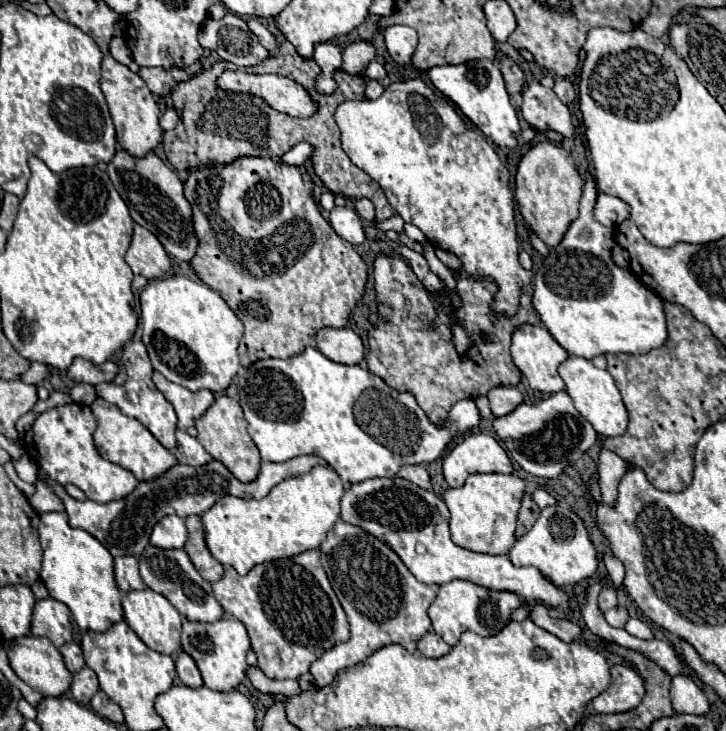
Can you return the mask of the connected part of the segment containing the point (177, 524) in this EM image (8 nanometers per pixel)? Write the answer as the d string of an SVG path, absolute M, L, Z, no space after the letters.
M165 516L161 518L151 534L151 544L163 550L169 548L183 548L187 540L187 528L185 528L185 520L179 516Z

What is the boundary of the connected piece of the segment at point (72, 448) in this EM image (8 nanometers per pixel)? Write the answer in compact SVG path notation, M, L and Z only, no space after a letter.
M75 402L57 406L53 410L43 412L35 420L33 434L29 430L29 434L25 438L25 450L37 462L38 473L45 474L51 480L55 480L57 484L61 484L61 486L75 484L93 502L121 500L121 498L129 496L129 492L133 492L133 488L139 482L129 470L125 470L117 464L111 464L99 456L99 452L95 450L95 444L93 444L95 428L97 428L97 422L95 422L95 416L89 406L81 406Z

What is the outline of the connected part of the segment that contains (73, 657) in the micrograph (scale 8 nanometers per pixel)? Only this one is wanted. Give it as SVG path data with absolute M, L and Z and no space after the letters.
M67 642L65 646L59 648L63 660L65 660L65 666L69 668L71 674L77 674L83 666L85 666L85 660L83 660L83 652L81 652L81 646L75 644L75 642Z

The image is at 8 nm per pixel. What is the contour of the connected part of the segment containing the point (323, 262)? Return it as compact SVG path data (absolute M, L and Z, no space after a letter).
M237 158L235 162L227 166L211 166L207 170L193 170L185 182L185 198L191 202L193 208L193 226L195 234L199 238L199 250L195 258L191 260L193 270L199 274L199 278L213 288L215 292L221 294L221 298L233 308L233 312L239 316L243 322L243 338L239 346L239 358L243 366L251 366L253 362L261 358L291 358L301 354L307 346L315 346L315 334L319 328L343 328L349 322L349 316L357 302L363 298L365 292L365 282L367 282L367 264L361 260L361 256L353 250L349 242L339 238L331 224L321 216L321 210L317 202L313 200L313 182L307 174L305 166L289 166L283 164L281 160L271 160L271 158Z

